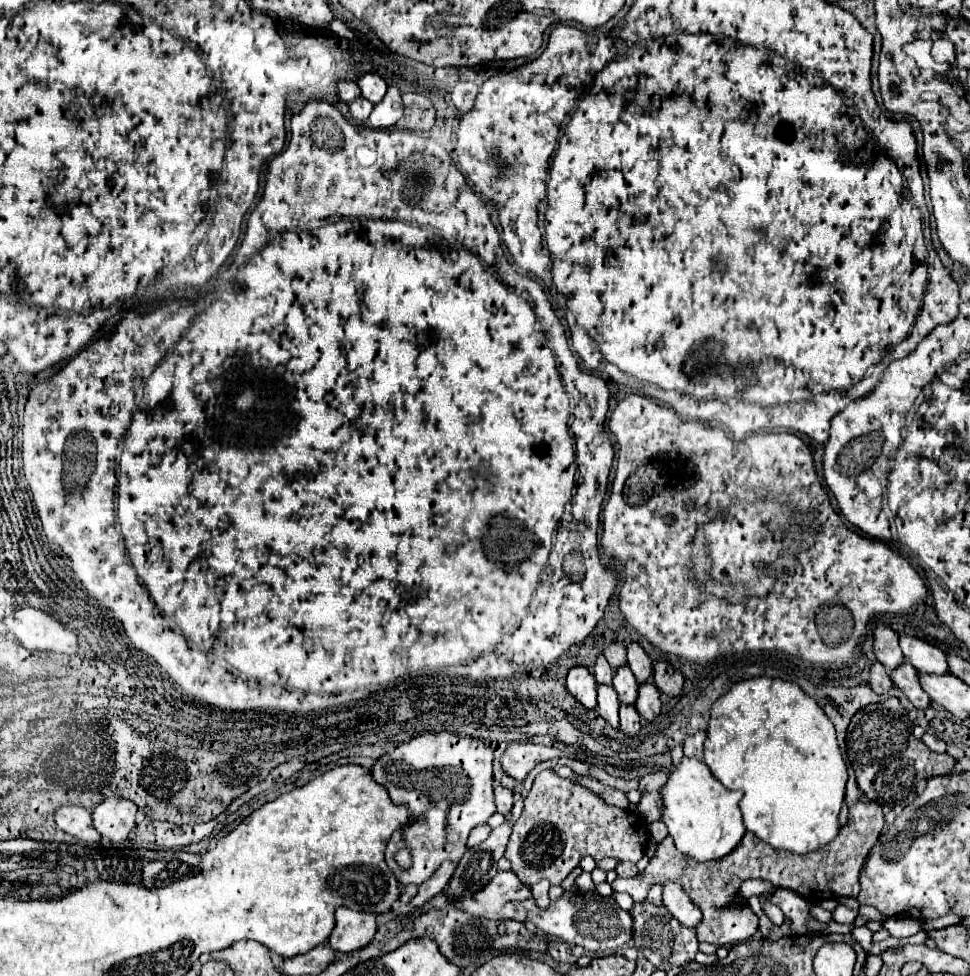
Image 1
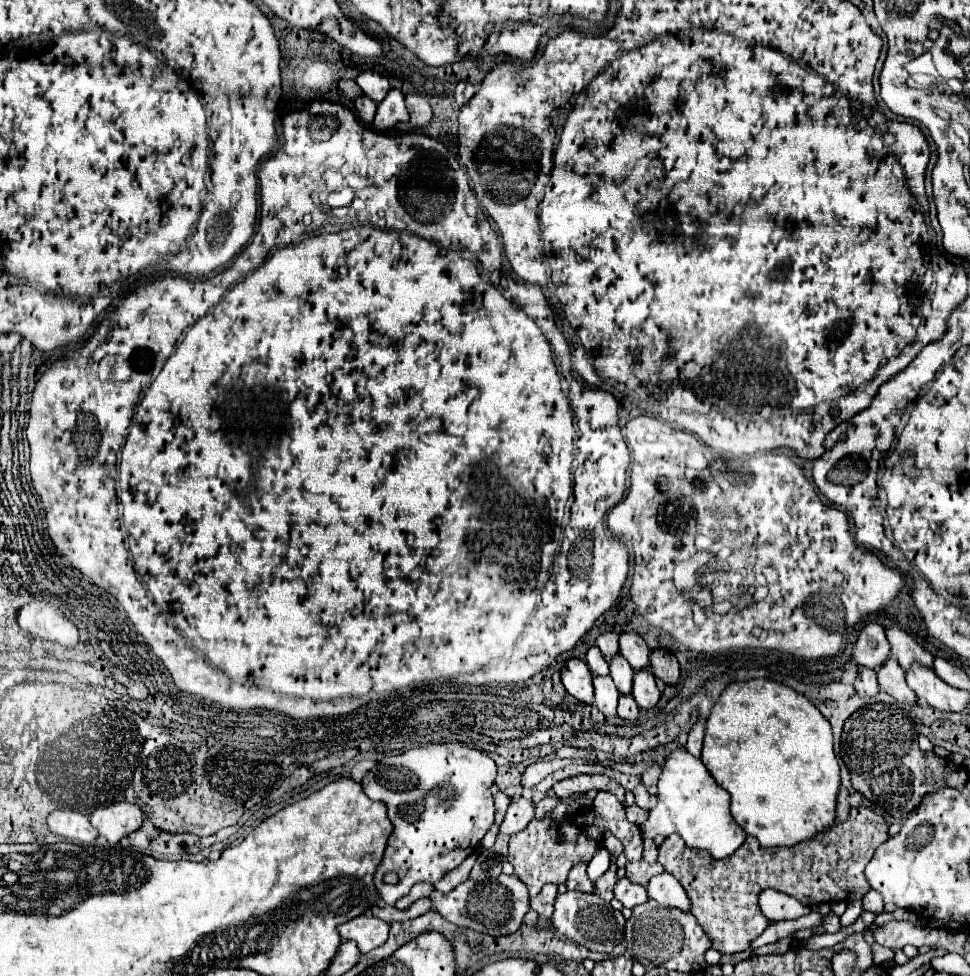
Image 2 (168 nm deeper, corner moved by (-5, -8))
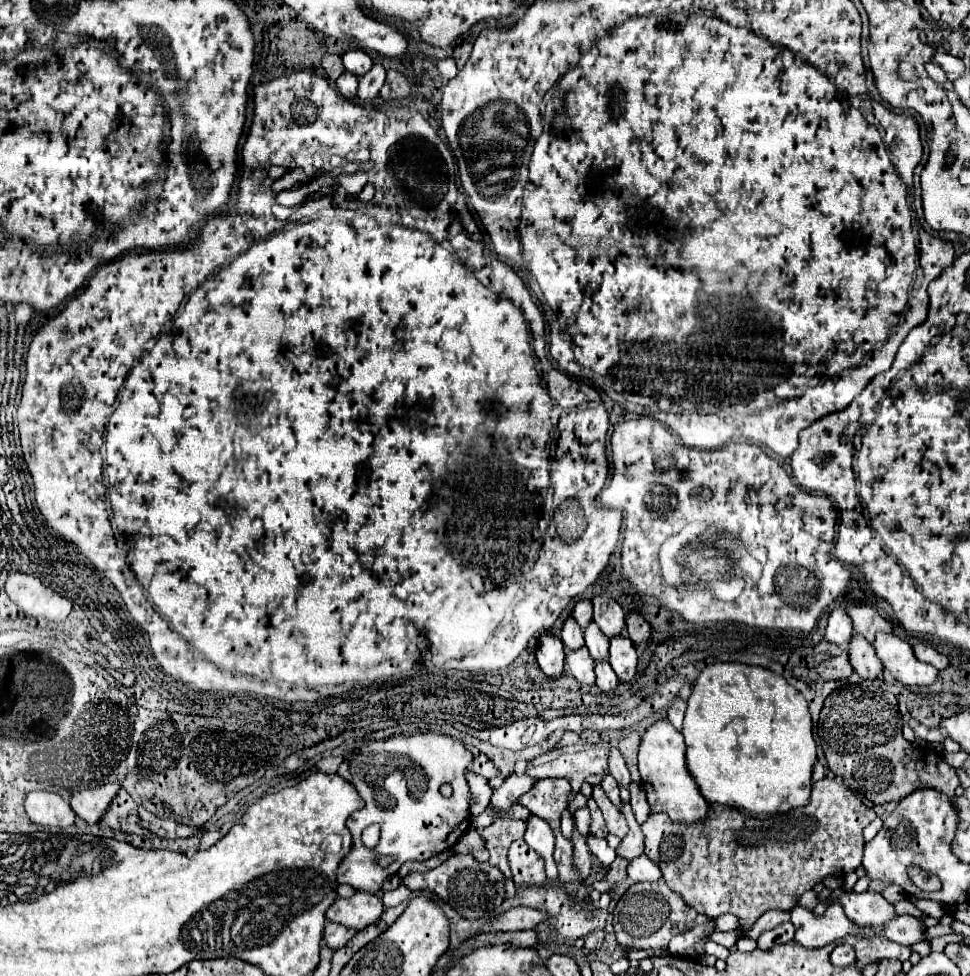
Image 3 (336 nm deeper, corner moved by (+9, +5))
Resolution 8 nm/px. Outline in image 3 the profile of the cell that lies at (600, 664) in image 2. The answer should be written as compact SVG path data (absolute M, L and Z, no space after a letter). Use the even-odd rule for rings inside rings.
M569 617L563 625L563 631L561 631L561 641L563 645L569 649L569 651L575 651L575 647L583 647L585 645L585 639L583 639L583 629L577 627L577 623Z

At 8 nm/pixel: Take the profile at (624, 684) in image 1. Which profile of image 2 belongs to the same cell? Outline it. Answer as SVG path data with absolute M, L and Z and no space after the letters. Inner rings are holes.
M613 656L611 660L609 660L609 668L611 668L611 672L609 672L609 676L613 678L613 682L615 682L615 686L617 686L617 690L621 692L621 694L631 694L631 678L633 678L633 668L627 664L627 660L623 658L623 656Z

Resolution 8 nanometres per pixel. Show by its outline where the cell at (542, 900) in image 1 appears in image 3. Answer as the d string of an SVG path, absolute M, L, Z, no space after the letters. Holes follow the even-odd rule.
M513 841L509 849L509 865L513 871L513 881L517 887L543 887L547 883L545 869L543 869L543 859L539 857L537 851L527 847L527 843Z

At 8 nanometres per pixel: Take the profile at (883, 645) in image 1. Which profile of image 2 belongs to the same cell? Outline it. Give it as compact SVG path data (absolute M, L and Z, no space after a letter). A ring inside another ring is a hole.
M871 622L867 624L863 630L857 632L857 640L853 644L853 660L859 666L867 666L877 670L879 664L883 664L883 660L887 660L889 656L889 644L887 638L883 636L883 626Z

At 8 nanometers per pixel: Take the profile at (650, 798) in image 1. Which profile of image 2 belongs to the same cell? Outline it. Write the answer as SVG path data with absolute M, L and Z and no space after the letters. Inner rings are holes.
M637 784L633 788L633 796L635 796L635 802L645 810L651 810L657 804L657 796L651 796L643 784Z

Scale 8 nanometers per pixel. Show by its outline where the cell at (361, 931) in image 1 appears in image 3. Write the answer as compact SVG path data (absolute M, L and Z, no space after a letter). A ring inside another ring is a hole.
M359 891L351 899L337 899L329 909L327 909L327 919L341 923L349 929L363 931L371 923L379 919L383 913L383 903L377 895L369 895Z

